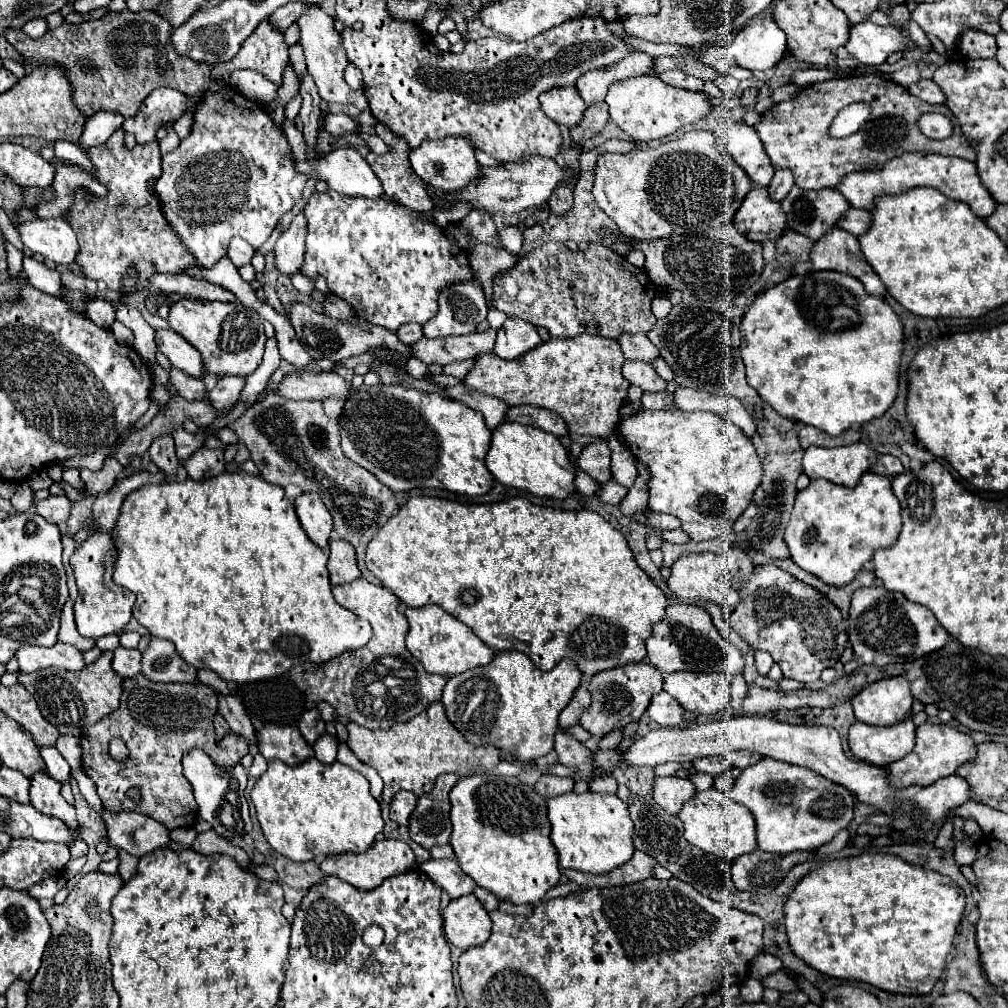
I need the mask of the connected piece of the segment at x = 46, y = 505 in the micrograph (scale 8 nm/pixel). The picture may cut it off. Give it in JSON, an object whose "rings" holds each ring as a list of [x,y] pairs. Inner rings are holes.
{"rings":[[[51,495],[35,505],[35,513],[45,517],[49,523],[57,527],[65,525],[65,521],[69,519],[69,509],[71,509],[71,501],[67,495]]]}

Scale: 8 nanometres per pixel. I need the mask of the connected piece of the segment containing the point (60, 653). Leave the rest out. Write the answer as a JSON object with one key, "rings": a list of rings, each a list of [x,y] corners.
{"rings":[[[57,641],[53,647],[21,647],[17,653],[17,661],[23,673],[33,673],[43,667],[63,667],[69,671],[79,671],[85,667],[83,653],[67,643]]]}

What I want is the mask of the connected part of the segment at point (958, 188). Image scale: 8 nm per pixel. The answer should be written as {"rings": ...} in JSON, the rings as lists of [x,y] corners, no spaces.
{"rings":[[[905,153],[903,157],[895,157],[895,161],[889,161],[883,169],[849,173],[847,177],[843,177],[843,181],[839,183],[837,189],[839,189],[839,193],[843,193],[843,197],[847,197],[847,201],[851,205],[855,205],[859,209],[869,207],[869,211],[871,211],[875,207],[877,197],[897,195],[897,193],[909,191],[913,187],[935,187],[949,199],[967,203],[971,207],[971,211],[975,215],[979,215],[981,219],[989,217],[997,207],[995,199],[991,197],[991,193],[985,189],[985,185],[979,179],[975,163],[971,163],[967,159],[959,159],[959,157],[937,155],[937,153]]]}

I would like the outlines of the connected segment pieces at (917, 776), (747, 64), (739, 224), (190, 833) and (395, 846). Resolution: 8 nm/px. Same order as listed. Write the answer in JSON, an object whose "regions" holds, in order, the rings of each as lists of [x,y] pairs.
{"regions":[[[[925,721],[917,727],[917,743],[909,755],[889,765],[891,783],[895,787],[909,787],[909,785],[931,785],[941,777],[953,775],[959,765],[973,761],[977,757],[977,745],[971,735],[957,731],[945,723],[931,723]]],[[[755,17],[735,33],[735,39],[727,51],[745,69],[771,69],[787,51],[787,41],[785,33],[773,19],[767,21],[763,17]]],[[[755,185],[747,193],[743,205],[735,215],[735,227],[749,241],[777,241],[785,231],[785,213],[781,203],[769,197],[767,187]]],[[[192,827],[179,828],[170,831],[170,837],[173,842],[180,844],[182,847],[191,847],[197,836],[197,832]]],[[[379,839],[371,845],[369,851],[361,853],[361,855],[329,855],[321,861],[321,871],[325,871],[327,875],[335,875],[343,881],[347,881],[349,885],[361,889],[361,891],[371,891],[375,887],[379,887],[385,879],[395,877],[399,873],[411,871],[417,867],[417,859],[411,851],[411,847],[405,841],[397,841],[397,839]]]]}

